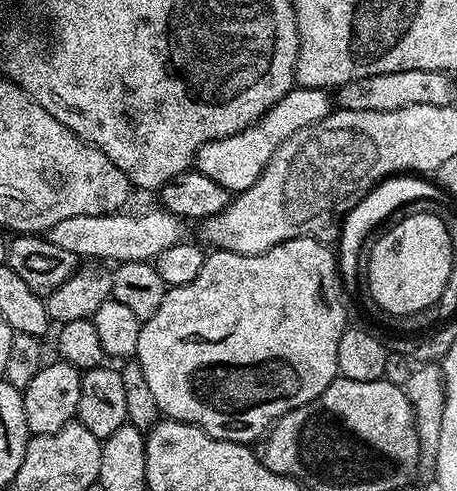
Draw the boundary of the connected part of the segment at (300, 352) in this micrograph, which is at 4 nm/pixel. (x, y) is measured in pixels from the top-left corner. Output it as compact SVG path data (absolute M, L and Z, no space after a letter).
M307 237L288 239L256 255L233 253L220 248L207 252L204 267L200 267L200 275L196 275L192 283L169 286L164 295L164 303L160 303L156 315L152 315L152 319L142 323L136 360L144 371L144 379L148 379L148 387L152 391L152 396L156 398L159 414L165 415L172 421L192 423L216 439L243 443L254 443L254 440L257 442L289 409L295 409L316 399L316 395L320 395L339 376L336 351L340 343L340 335L348 328L348 321L346 321L346 309L338 298L338 289L340 290L340 274L335 250L329 244L316 239Z

